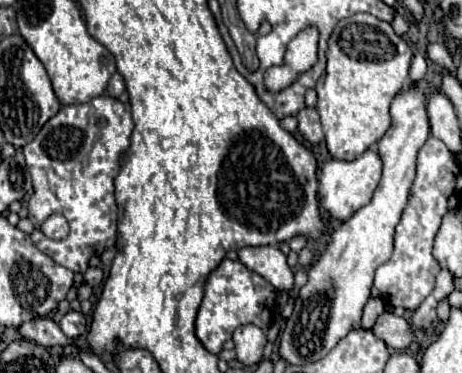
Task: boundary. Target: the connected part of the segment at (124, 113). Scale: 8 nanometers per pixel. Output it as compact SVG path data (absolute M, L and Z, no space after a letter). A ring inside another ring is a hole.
M101 95L89 103L63 105L59 113L43 125L39 135L23 147L35 187L29 199L29 219L39 227L49 215L61 213L71 227L63 241L47 239L39 229L31 233L31 241L55 263L75 273L85 273L93 255L101 255L115 245L117 203L113 197L113 179L119 173L123 151L129 147L131 131L131 107L115 97Z

